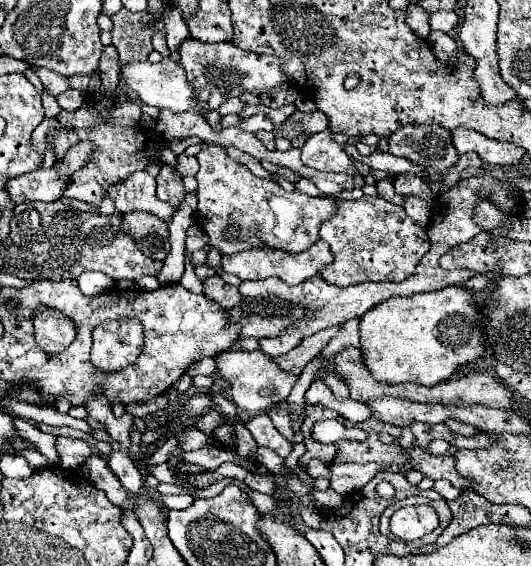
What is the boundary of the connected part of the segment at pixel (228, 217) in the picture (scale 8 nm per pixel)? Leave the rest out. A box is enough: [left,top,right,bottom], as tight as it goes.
[197,145,335,253]

